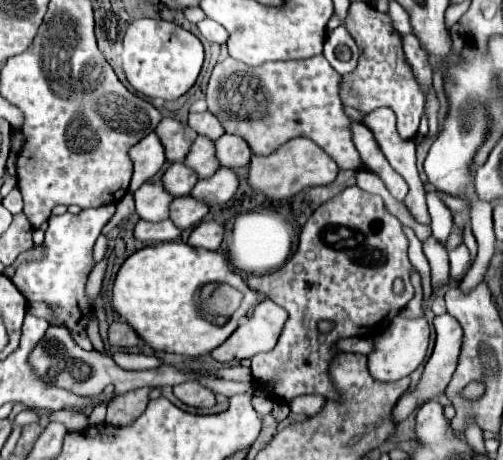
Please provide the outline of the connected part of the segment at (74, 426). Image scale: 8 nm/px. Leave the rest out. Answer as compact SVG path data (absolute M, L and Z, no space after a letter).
M73 410L49 412L49 422L61 422L67 428L67 432L83 432L87 428L87 416L83 412Z

